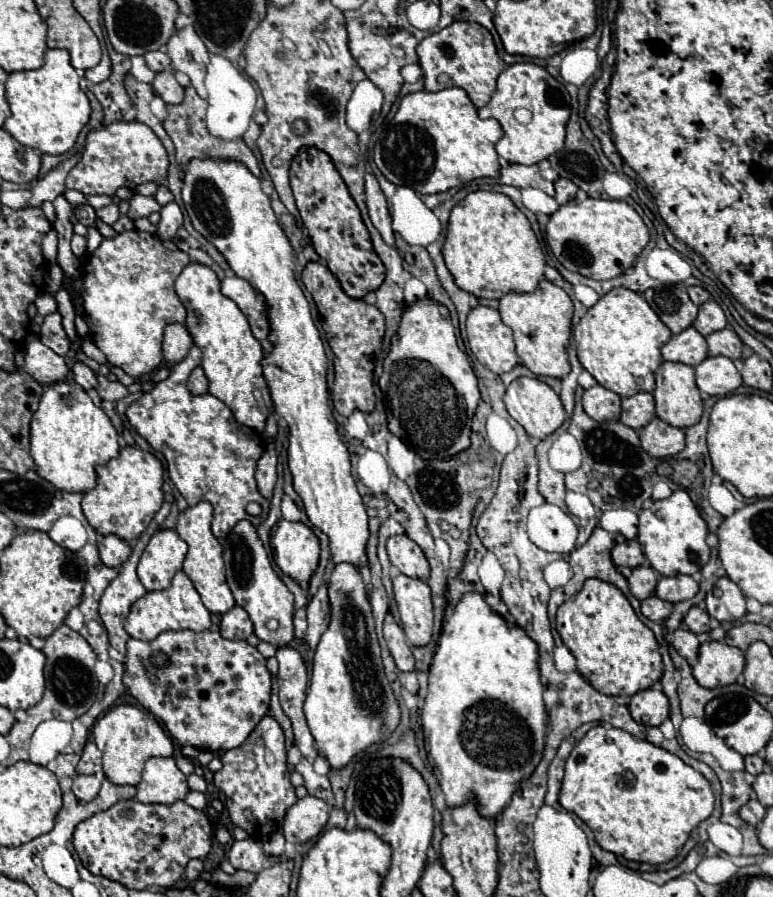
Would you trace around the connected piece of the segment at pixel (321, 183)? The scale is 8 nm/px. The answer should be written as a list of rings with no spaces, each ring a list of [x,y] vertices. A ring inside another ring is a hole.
[[[301,148],[291,162],[289,180],[313,248],[327,262],[327,268],[337,276],[345,294],[349,298],[365,298],[369,292],[375,292],[385,280],[385,268],[373,250],[359,208],[343,178],[335,170],[331,158],[317,148]]]

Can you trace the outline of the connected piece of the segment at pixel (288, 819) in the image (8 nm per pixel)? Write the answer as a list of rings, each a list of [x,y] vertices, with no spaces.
[[[305,796],[287,810],[283,822],[283,836],[287,842],[305,844],[325,828],[327,818],[329,806],[315,796]]]

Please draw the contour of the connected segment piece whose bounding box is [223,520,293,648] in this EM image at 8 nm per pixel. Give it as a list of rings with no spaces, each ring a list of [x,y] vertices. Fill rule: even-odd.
[[[247,520],[239,522],[233,534],[225,538],[223,548],[225,548],[223,560],[227,568],[227,584],[233,592],[235,602],[243,606],[243,610],[247,610],[255,626],[257,638],[263,642],[269,642],[275,648],[287,646],[293,640],[293,596],[287,590],[287,586],[281,582],[281,578],[273,572],[267,552],[259,542],[259,536],[255,534],[255,526]],[[271,620],[279,624],[275,630],[269,628]]]

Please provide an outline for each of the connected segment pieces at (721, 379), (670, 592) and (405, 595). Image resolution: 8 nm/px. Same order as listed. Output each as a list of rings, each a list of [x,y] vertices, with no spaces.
[[[725,356],[705,358],[699,366],[695,366],[695,374],[699,390],[709,396],[725,396],[741,386],[739,370],[733,360]]]
[[[677,574],[677,576],[671,576],[671,578],[661,578],[655,594],[661,600],[675,604],[675,602],[681,602],[681,600],[693,598],[697,594],[697,590],[699,590],[699,584],[691,576]]]
[[[399,574],[393,578],[393,590],[409,644],[429,644],[433,630],[433,604],[427,582]]]

